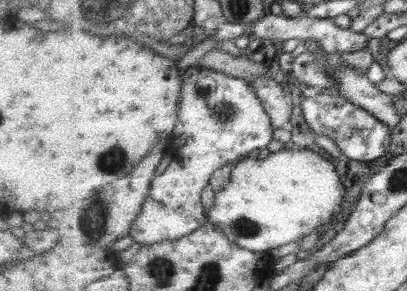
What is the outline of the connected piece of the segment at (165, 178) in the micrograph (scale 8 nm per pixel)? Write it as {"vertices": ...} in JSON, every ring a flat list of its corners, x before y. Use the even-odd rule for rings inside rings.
{"vertices":[[189,66,183,73,183,94,178,125,172,134,172,161,151,183,148,199,135,220,131,238,140,244,158,244,192,234,207,223,202,192,212,175,228,164,250,157,254,150,270,146,274,126,255,88,241,78,202,66]]}

